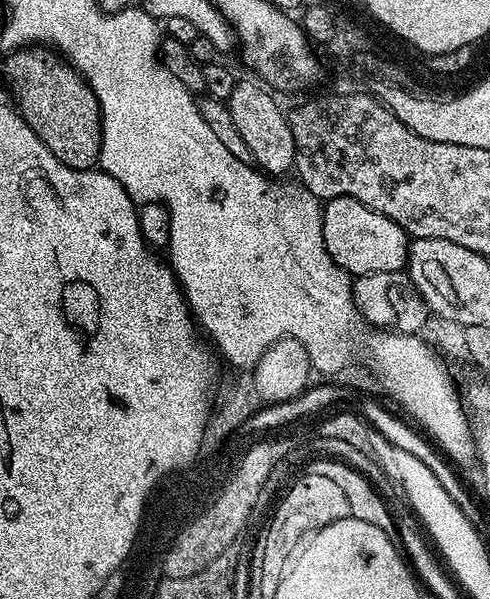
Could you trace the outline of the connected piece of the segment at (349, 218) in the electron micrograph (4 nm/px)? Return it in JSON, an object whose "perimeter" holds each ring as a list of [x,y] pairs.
{"perimeter":[[[332,197],[324,202],[321,230],[331,259],[354,278],[379,271],[400,273],[409,264],[409,234],[399,227],[399,223],[387,219],[387,215],[379,215],[379,211],[359,203],[359,199]]]}

